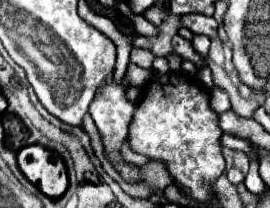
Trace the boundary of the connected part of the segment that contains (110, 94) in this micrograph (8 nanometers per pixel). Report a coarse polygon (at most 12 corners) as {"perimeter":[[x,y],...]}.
{"perimeter":[[106,80],[90,104],[104,154],[128,184],[140,170],[120,156],[136,104],[130,88]]}

